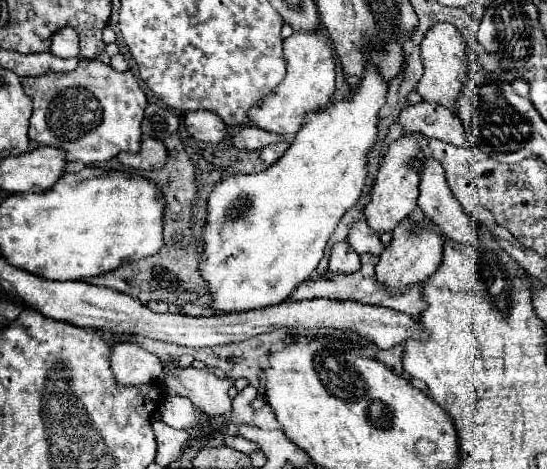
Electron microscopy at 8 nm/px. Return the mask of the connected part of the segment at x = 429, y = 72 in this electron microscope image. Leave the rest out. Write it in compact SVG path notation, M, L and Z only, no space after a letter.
M437 24L433 26L423 44L421 44L421 60L425 66L425 72L417 84L417 92L423 98L423 102L433 102L439 106L449 108L453 114L457 114L457 100L461 96L461 90L467 84L467 56L465 56L465 42L457 28L451 24Z

